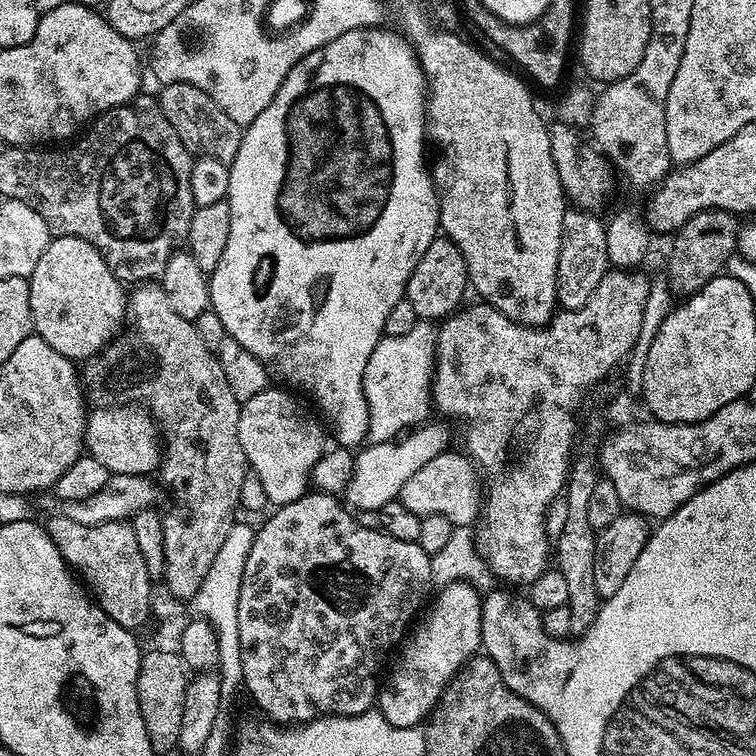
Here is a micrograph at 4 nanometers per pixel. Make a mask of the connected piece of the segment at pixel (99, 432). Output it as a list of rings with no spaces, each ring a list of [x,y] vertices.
[[[136,404],[96,406],[88,413],[88,426],[84,431],[87,455],[98,458],[110,474],[147,476],[155,473],[162,459],[162,437],[152,413]]]

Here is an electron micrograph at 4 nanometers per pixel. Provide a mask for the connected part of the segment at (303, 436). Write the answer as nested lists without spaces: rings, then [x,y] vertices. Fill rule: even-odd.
[[[266,387],[262,394],[254,394],[254,398],[243,401],[238,418],[238,442],[242,442],[242,454],[246,454],[249,469],[262,482],[272,506],[294,502],[309,491],[314,466],[318,466],[326,451],[325,425],[315,415],[312,417],[291,396],[291,391],[280,388]]]

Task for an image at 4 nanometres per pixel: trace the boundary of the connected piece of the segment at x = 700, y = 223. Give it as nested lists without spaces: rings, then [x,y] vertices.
[[[711,208],[694,214],[694,218],[686,221],[671,237],[672,253],[668,256],[669,286],[667,287],[677,297],[680,295],[680,298],[687,298],[693,296],[698,290],[702,290],[706,282],[721,275],[728,267],[728,260],[737,251],[737,231],[737,217],[721,208]]]

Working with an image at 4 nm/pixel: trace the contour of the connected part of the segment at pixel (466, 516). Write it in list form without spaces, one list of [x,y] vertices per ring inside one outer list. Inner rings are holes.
[[[461,451],[440,452],[438,458],[430,458],[426,466],[406,478],[398,500],[418,517],[442,514],[453,526],[468,526],[482,512],[482,480],[471,459]]]

